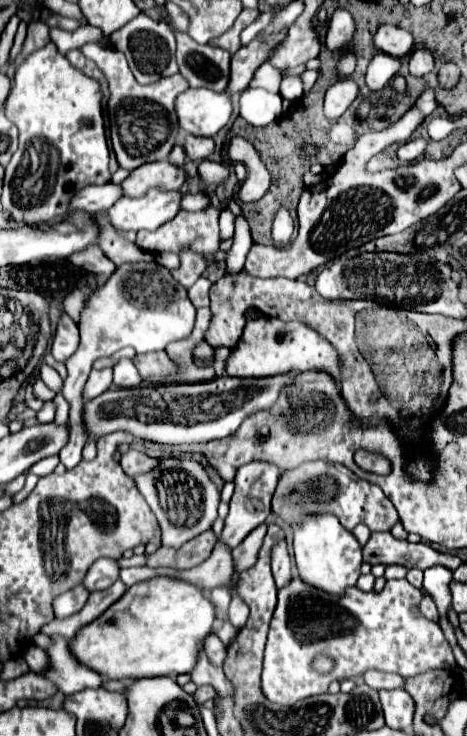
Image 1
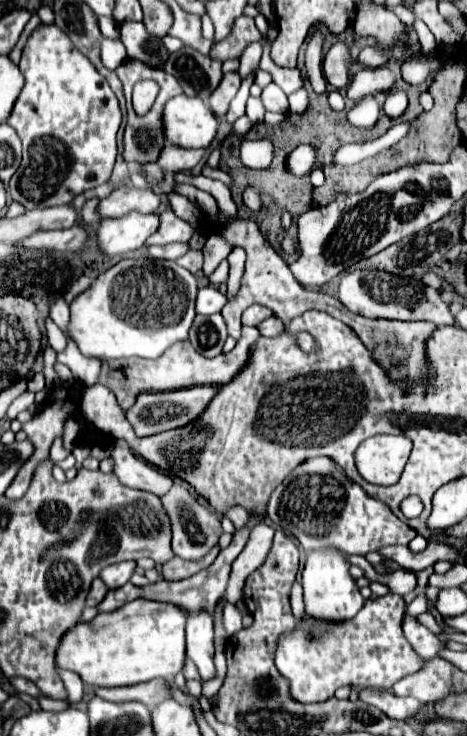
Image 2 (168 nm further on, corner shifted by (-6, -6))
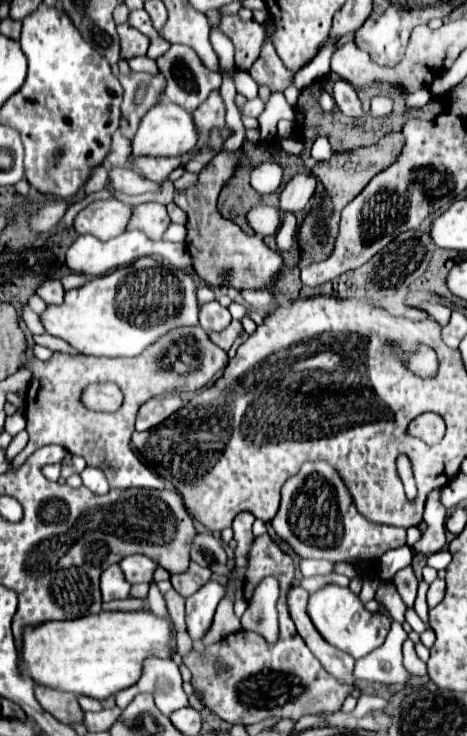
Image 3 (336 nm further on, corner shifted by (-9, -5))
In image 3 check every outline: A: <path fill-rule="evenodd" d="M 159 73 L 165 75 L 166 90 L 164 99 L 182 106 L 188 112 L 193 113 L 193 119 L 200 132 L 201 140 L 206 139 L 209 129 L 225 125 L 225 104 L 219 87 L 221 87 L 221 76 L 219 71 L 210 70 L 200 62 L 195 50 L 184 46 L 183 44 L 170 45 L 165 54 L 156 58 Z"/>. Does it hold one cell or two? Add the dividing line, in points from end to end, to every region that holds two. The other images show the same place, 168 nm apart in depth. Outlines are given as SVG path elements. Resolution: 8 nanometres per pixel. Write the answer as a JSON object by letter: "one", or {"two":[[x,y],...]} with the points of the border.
{"A":{"two":[[218,89],[214,89],[193,112]]}}

